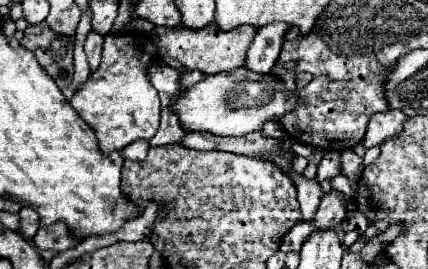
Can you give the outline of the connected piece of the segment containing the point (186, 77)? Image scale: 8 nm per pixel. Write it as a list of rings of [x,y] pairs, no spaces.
[[[183,70],[183,72],[181,72],[181,78],[179,78],[179,82],[181,82],[181,86],[189,88],[189,86],[197,84],[201,78],[205,78],[205,74],[201,74],[201,72],[197,72],[197,70],[193,70],[193,72],[187,72],[187,70]]]

